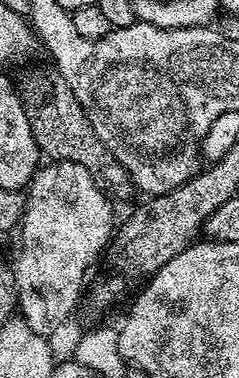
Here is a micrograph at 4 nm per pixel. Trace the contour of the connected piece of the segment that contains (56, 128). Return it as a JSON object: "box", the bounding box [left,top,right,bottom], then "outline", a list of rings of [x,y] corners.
{"box":[17,67,137,202],"outline":[[[48,67],[25,74],[23,82],[18,82],[17,92],[23,100],[33,139],[44,158],[72,161],[85,167],[100,189],[116,202],[127,201],[131,196],[136,196],[137,190],[129,171],[125,171],[125,167],[121,167],[113,151],[109,151],[109,147],[101,143],[81,103],[77,103],[77,95],[69,91],[69,83],[65,83],[58,69]]]}

